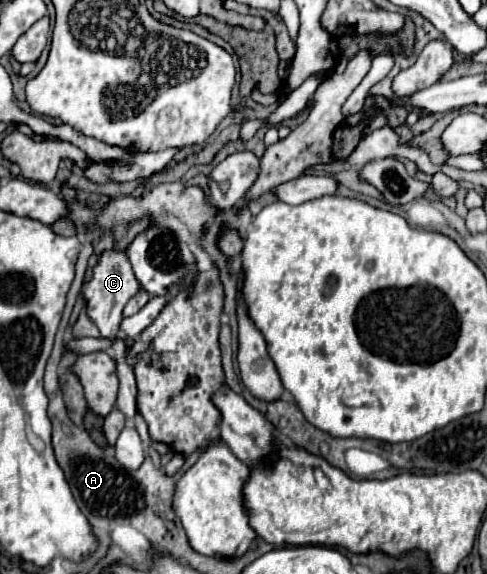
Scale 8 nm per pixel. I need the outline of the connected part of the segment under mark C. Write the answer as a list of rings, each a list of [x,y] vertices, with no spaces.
[[[103,251],[97,265],[93,267],[93,277],[89,281],[83,281],[81,297],[85,301],[87,317],[99,327],[103,337],[115,337],[115,329],[119,327],[119,321],[123,319],[123,307],[131,297],[135,297],[141,291],[141,285],[131,269],[129,257],[125,251]]]

